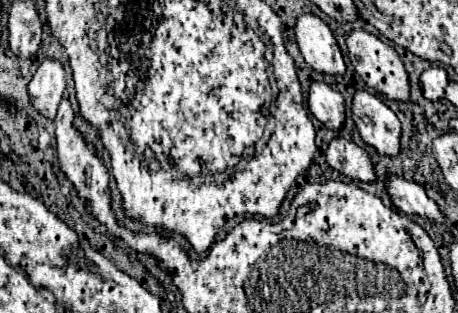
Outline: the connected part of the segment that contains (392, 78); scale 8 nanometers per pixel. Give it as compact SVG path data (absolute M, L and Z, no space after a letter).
M354 29L350 33L350 37L346 39L348 51L350 51L350 61L356 69L356 73L364 79L364 83L372 89L376 89L380 95L384 95L386 99L394 99L394 101L408 101L410 97L410 79L408 73L404 69L404 63L400 59L400 55L388 45L382 43L376 35L364 31L364 29Z

